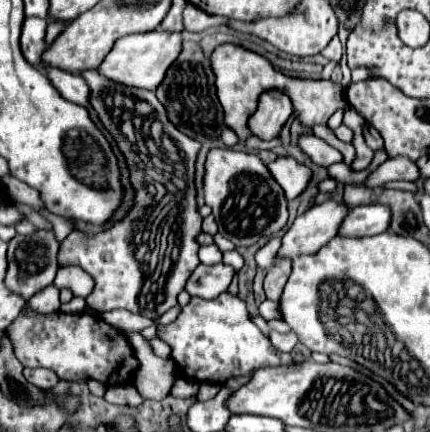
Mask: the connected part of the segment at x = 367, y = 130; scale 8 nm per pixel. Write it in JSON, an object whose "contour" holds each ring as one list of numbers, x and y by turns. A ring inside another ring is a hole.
{"contour":[[364,124,364,126,362,126,362,136,364,136,366,144,368,144,372,150,380,150,380,148,382,148,382,136,380,136,370,124]]}

